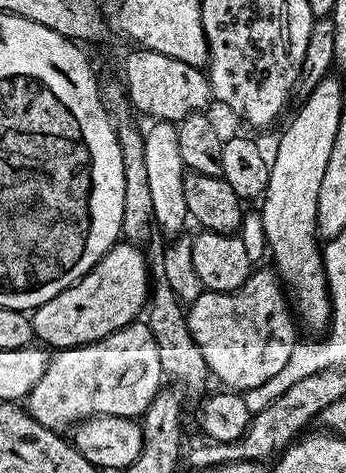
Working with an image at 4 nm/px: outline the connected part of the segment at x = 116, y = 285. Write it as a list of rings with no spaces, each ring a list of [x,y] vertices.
[[[125,241],[115,243],[84,278],[76,280],[71,287],[64,289],[56,297],[52,297],[52,301],[34,308],[30,320],[35,340],[50,349],[82,347],[86,343],[107,339],[112,332],[119,331],[122,327],[135,322],[143,314],[152,290],[152,274],[150,275],[149,269],[146,268],[146,259],[142,255],[145,254],[132,243]]]

